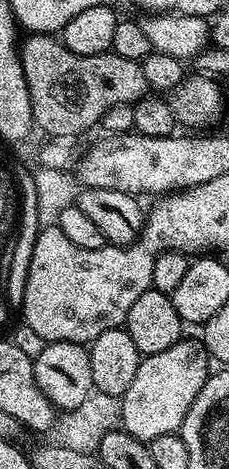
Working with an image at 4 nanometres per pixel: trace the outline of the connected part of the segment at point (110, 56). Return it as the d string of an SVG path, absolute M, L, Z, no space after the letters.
M31 33L22 40L19 49L21 69L25 73L25 85L29 89L29 101L33 109L35 127L47 135L79 135L91 126L102 124L105 113L113 105L135 104L148 94L149 86L142 62L134 61L127 55L115 55L114 50L96 55L75 55L54 34Z

